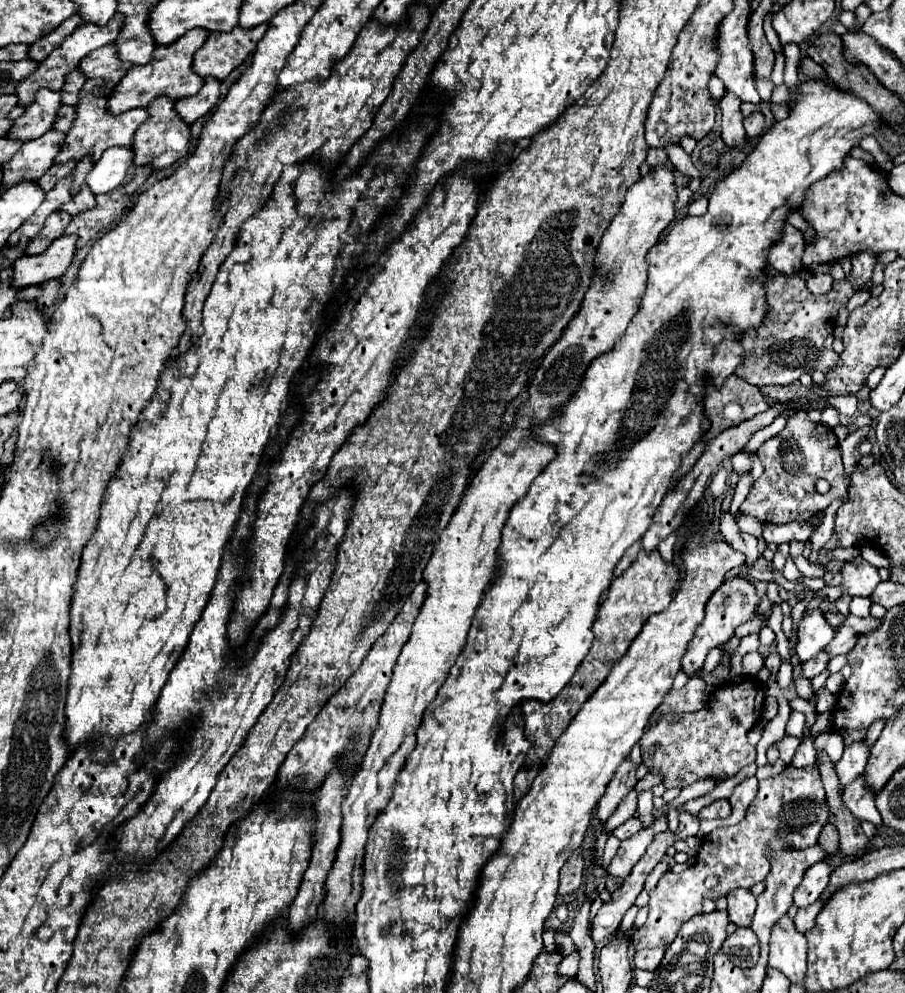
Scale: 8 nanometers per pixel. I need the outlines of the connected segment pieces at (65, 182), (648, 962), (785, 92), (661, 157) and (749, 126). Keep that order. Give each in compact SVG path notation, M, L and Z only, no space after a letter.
M72 175L60 179L60 181L56 183L56 187L46 193L46 199L48 199L48 201L58 201L58 203L70 201L70 197L72 197L72 195L70 195L70 187L72 187Z
M640 949L634 953L632 961L638 969L644 969L644 971L656 971L660 961L664 957L664 949Z
M782 84L775 86L771 96L772 103L789 103L791 101L791 95L789 89Z
M650 149L650 151L648 151L646 163L648 163L652 169L654 169L656 165L664 165L666 161L668 161L668 153L666 153L664 149L662 149L662 151L660 151L660 149Z
M754 111L750 117L744 119L744 129L748 139L756 139L764 133L764 115L760 111Z

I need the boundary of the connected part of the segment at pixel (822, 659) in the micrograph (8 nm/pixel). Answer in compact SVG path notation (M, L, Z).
M820 651L814 659L810 659L810 661L802 663L802 677L812 679L812 677L820 675L820 673L826 669L826 665L828 665L828 657L826 657L826 653L824 653L824 651Z

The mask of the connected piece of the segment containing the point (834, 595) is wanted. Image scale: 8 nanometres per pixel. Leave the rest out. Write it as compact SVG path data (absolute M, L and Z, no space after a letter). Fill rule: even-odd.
M826 585L823 589L820 591L815 592L815 595L820 596L822 599L828 600L828 601L836 601L842 593L842 588L837 585L837 586L831 586L831 585Z

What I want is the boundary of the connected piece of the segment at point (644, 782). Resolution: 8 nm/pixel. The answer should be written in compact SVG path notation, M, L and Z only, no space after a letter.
M648 773L646 777L642 777L642 779L634 785L634 789L636 789L636 793L642 793L642 791L646 791L646 789L652 789L656 783L662 783L662 777Z

